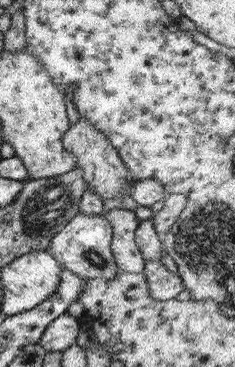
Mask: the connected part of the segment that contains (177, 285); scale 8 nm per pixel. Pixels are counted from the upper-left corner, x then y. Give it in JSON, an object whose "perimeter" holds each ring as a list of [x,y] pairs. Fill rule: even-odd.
{"perimeter":[[[144,261],[145,283],[154,300],[173,300],[184,289],[180,278],[159,261]]]}

